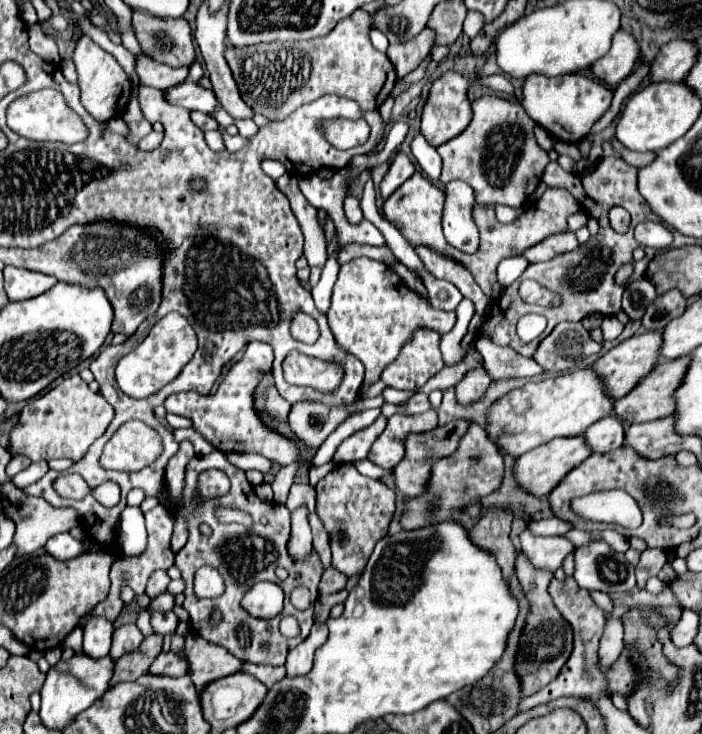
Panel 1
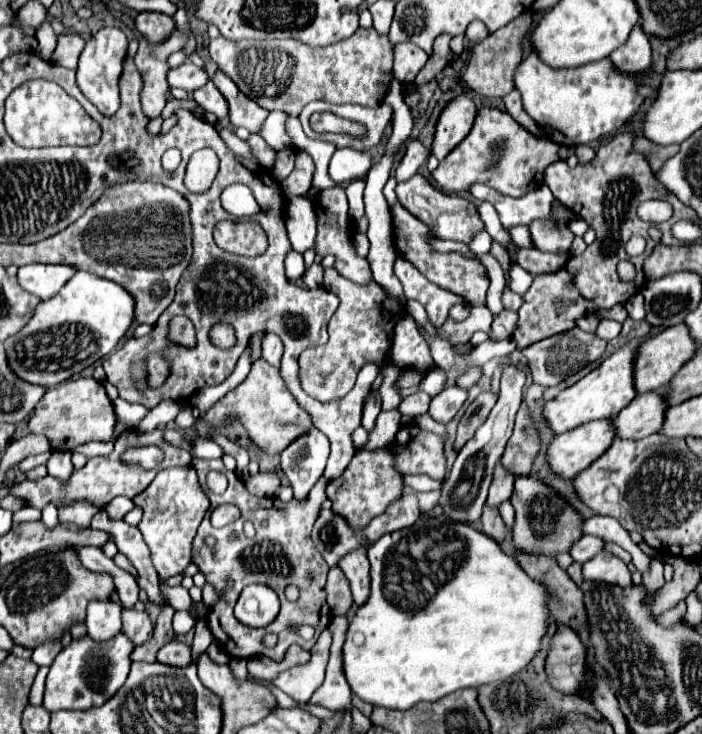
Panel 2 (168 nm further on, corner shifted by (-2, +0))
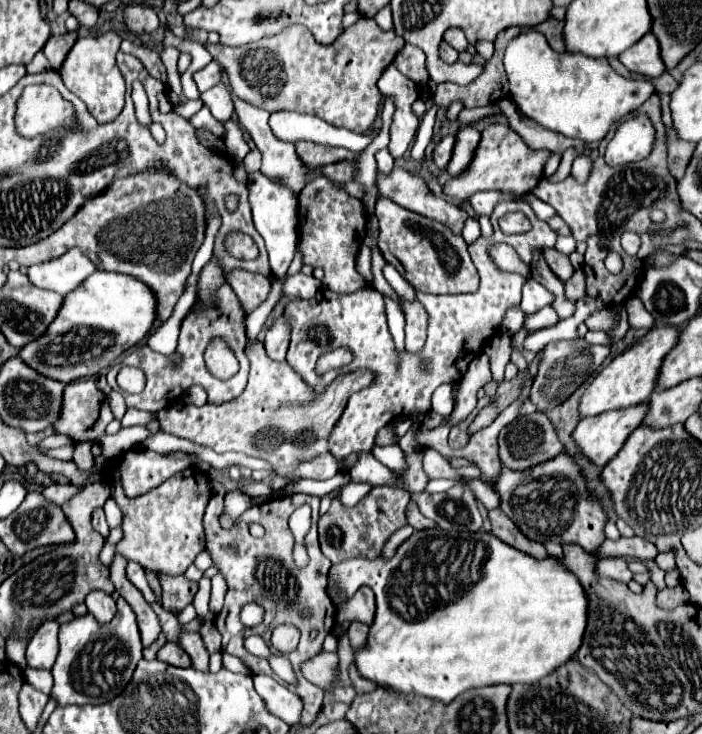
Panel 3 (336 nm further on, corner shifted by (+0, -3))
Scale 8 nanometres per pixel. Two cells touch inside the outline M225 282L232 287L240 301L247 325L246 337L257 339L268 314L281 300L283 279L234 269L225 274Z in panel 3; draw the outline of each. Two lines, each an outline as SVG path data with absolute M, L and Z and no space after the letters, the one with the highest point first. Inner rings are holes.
M234 269L225 274L225 282L232 287L240 301L243 319L264 303L272 290L273 276L259 275L244 269Z
M273 278L272 290L269 293L268 299L261 303L260 306L252 311L245 320L247 325L246 337L257 339L257 336L265 325L268 314L271 313L275 305L281 300L283 279Z

